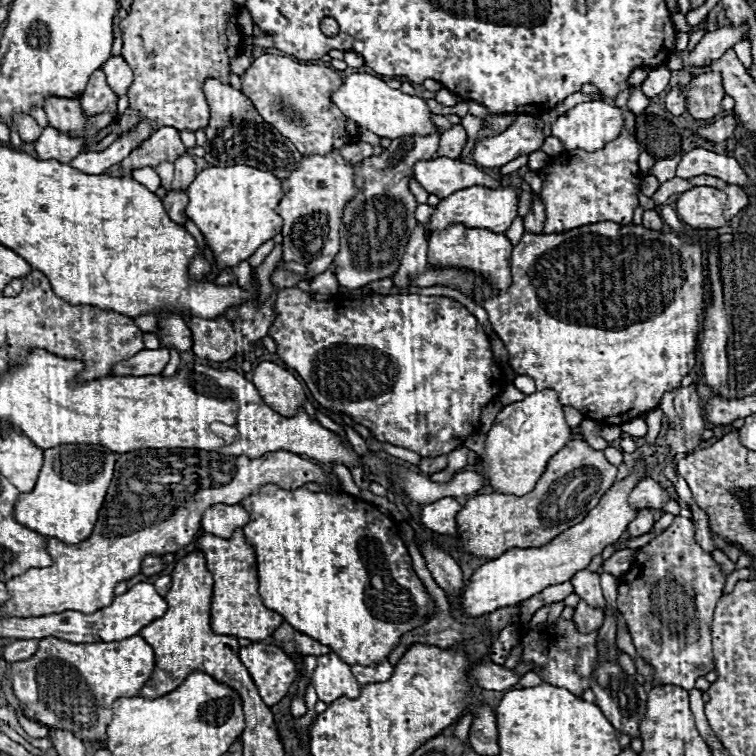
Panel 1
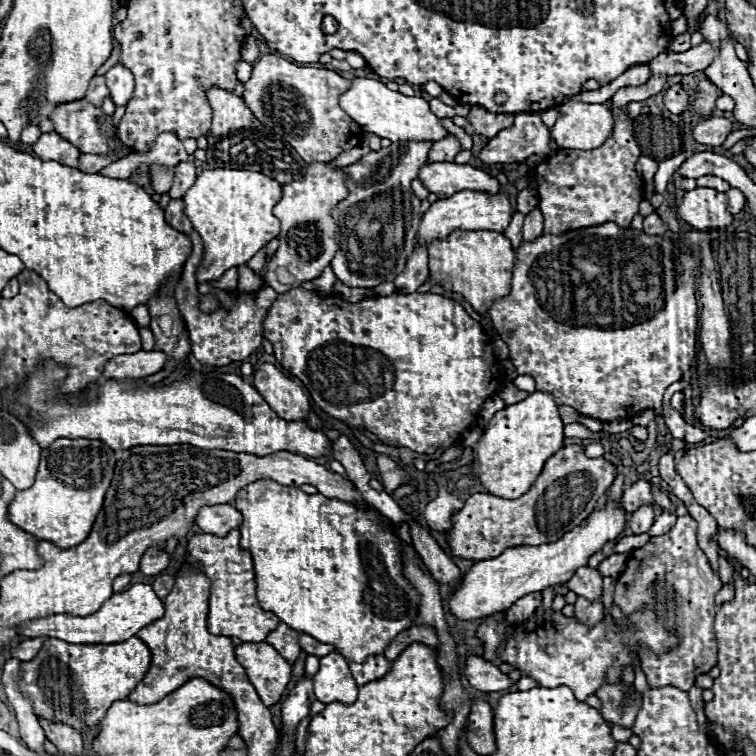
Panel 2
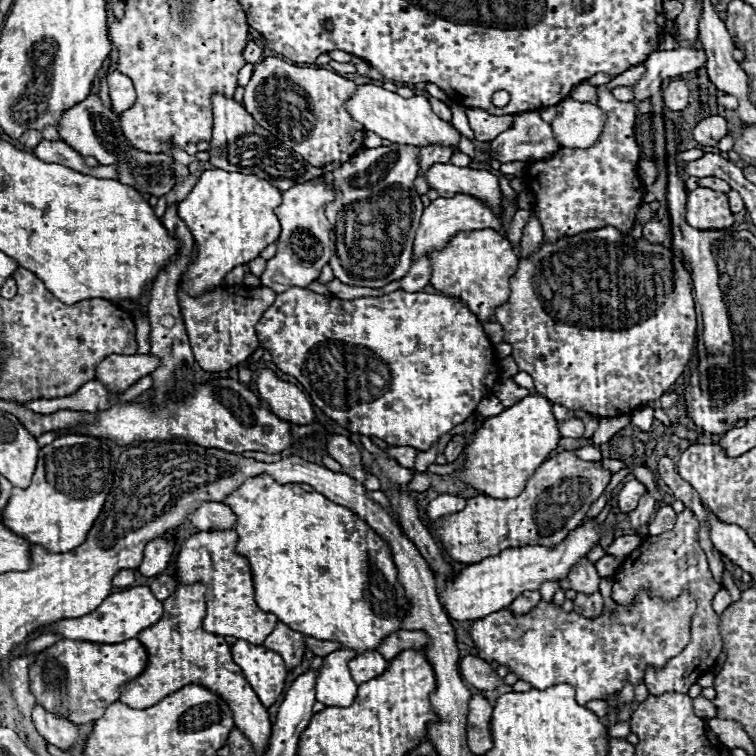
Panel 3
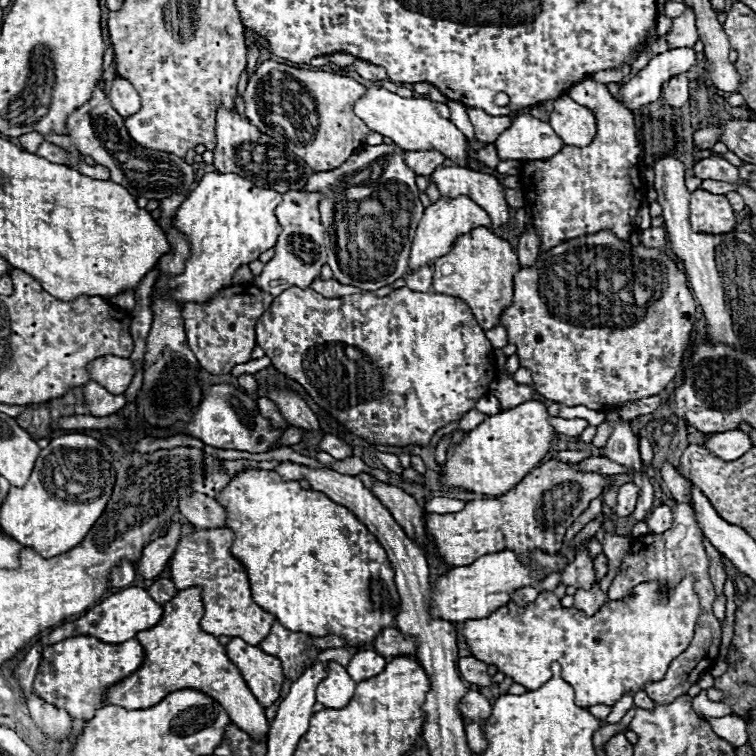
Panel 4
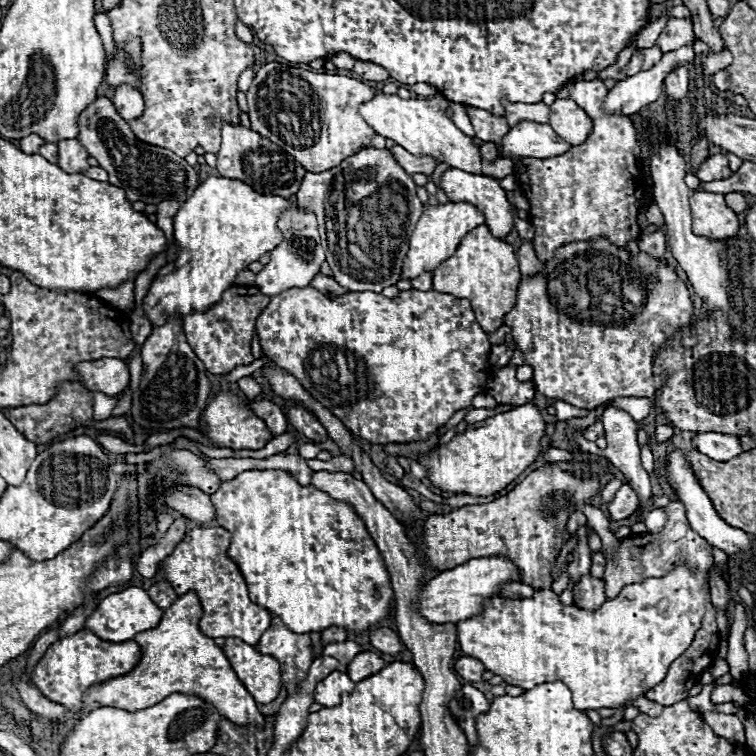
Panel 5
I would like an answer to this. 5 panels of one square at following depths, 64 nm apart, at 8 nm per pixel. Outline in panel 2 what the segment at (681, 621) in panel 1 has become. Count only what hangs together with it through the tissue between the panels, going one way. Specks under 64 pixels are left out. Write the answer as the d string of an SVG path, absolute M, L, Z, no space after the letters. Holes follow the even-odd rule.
M678 516L678 520L676 520L676 524L674 524L674 528L668 532L668 534L662 534L662 536L652 536L650 538L650 542L648 544L644 544L642 548L636 548L636 550L632 550L630 552L630 558L628 558L628 564L626 564L626 570L616 578L616 586L614 586L614 602L620 606L620 610L624 612L624 614L632 614L632 612L636 612L636 608L640 608L642 604L654 604L654 602L658 602L660 600L660 610L666 610L666 612L660 612L662 616L666 616L666 626L668 628L676 628L680 634L682 634L682 644L678 646L678 648L674 648L674 652L666 652L666 654L662 654L662 656L654 656L652 652L646 652L646 650L642 650L640 652L640 660L642 660L642 672L646 674L646 680L648 680L648 686L650 688L664 688L664 686L674 686L674 688L678 688L678 690L684 690L684 692L688 692L692 686L694 686L694 680L696 680L696 676L700 676L700 674L706 674L710 668L714 668L716 666L716 660L718 660L718 640L716 640L716 636L714 636L714 618L716 618L716 604L714 604L714 596L718 594L718 590L722 588L722 582L720 582L720 578L712 572L712 568L710 568L710 564L708 564L708 558L704 556L704 552L698 548L698 544L696 544L696 520L692 518L692 516ZM698 584L698 590L700 590L700 586L704 588L704 594L698 594L698 604L690 604L690 596L692 596L692 588Z

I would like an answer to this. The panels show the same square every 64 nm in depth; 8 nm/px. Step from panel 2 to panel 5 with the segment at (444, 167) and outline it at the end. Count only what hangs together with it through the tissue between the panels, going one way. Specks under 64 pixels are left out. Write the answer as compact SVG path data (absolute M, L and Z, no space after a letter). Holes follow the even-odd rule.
M450 168L442 174L440 178L440 186L442 190L448 194L448 198L452 202L468 202L474 204L486 218L486 226L490 228L490 232L496 238L506 238L510 234L510 230L514 228L514 214L512 214L512 206L506 200L506 192L504 188L498 184L496 178L488 178L488 176L478 176L478 174L468 174L464 170L458 168Z

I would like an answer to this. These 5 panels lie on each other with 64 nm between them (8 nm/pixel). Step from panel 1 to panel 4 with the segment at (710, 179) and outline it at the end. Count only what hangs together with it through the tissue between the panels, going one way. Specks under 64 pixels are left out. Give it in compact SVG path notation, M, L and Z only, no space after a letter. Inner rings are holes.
M704 180L702 188L712 192L712 194L726 194L732 190L738 190L738 184L730 184L730 182L718 182L718 180Z

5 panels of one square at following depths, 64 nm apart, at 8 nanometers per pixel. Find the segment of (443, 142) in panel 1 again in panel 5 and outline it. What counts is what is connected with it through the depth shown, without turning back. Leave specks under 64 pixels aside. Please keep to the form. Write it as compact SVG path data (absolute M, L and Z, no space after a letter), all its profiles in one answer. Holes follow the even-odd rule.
M398 146L392 148L392 156L396 158L396 162L398 162L408 174L414 174L414 172L432 174L434 168L436 168L436 160L430 160L428 156L414 156L414 154L406 152L404 148L398 148Z

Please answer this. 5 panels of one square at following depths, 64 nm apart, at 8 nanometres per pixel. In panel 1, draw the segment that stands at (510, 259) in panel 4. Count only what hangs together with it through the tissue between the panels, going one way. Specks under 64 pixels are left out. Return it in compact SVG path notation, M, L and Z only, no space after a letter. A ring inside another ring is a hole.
M450 224L447 230L431 232L428 237L428 264L436 268L460 268L466 272L474 272L486 280L482 290L474 292L474 300L482 302L494 294L502 294L510 288L510 258L512 244L504 234L496 234L484 228L466 228L463 224Z

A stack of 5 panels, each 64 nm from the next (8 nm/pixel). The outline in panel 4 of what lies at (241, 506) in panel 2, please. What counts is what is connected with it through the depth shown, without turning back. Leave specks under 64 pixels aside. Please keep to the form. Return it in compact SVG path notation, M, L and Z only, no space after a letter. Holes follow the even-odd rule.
M274 470L240 472L218 496L216 502L226 512L226 528L234 532L232 556L246 568L252 600L274 614L292 632L312 636L336 634L348 644L370 644L376 634L392 624L398 612L398 592L394 572L384 548L366 526L342 504L332 502L318 490L304 490L296 480L282 480Z

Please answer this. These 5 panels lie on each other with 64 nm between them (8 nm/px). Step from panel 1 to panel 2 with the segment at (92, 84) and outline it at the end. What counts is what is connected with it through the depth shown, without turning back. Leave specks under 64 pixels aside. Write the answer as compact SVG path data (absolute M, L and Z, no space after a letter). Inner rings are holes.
M94 76L92 80L90 80L90 88L88 88L88 94L86 94L86 100L90 100L92 104L102 104L102 100L104 100L104 96L108 96L110 92L108 92L108 88L106 88L106 84L104 84L104 76Z

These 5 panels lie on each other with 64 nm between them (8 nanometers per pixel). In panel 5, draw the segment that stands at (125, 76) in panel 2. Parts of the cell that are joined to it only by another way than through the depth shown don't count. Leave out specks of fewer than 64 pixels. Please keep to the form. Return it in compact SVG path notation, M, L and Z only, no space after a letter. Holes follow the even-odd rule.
M116 88L112 102L126 122L132 122L144 114L144 98L134 88Z

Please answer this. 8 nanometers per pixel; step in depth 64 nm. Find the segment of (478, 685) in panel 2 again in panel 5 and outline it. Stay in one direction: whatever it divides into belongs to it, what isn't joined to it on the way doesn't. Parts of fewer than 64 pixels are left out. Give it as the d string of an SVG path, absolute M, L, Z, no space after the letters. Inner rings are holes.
M468 656L458 658L458 660L454 662L454 670L456 670L456 674L460 674L466 682L482 682L484 668L482 668L482 664L480 664L478 660L474 660L474 658L468 658Z

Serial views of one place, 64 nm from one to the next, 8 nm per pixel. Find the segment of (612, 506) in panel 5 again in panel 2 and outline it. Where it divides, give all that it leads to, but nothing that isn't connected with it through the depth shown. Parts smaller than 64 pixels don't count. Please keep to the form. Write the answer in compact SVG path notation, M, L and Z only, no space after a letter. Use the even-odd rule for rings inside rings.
M636 480L630 486L624 488L620 504L626 512L634 512L634 508L638 508L638 504L652 504L652 490L650 484L646 480Z

